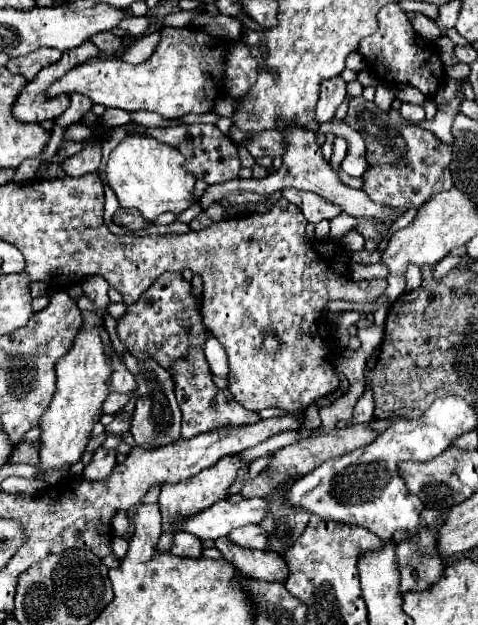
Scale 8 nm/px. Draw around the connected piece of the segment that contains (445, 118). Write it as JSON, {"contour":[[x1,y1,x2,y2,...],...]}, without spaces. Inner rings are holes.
{"contour":[[451,99,445,109,437,111,437,115,435,115,433,121,414,123,410,120,405,120,405,122,411,125,418,125,419,127,423,127,423,129,427,129,427,131,431,131,431,133,435,133,437,137,441,137,441,141,445,145,453,145,455,137,451,135,451,125,453,125,455,115,459,115,459,103,461,103,461,99]]}

